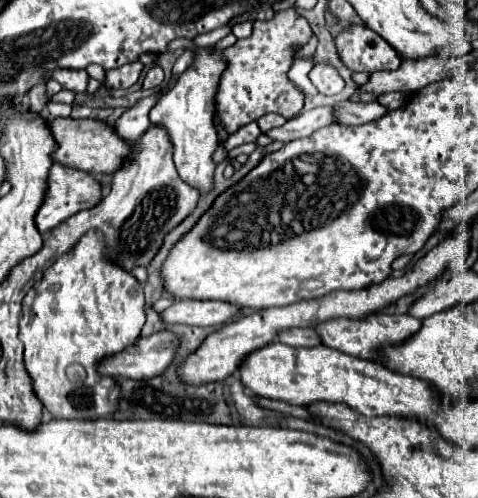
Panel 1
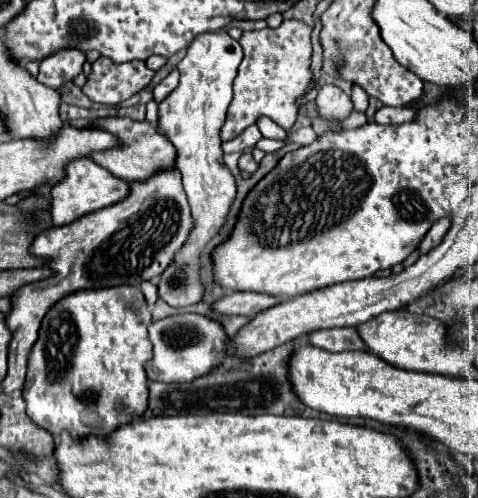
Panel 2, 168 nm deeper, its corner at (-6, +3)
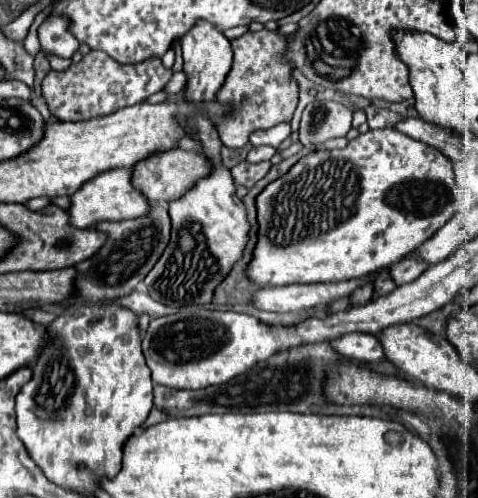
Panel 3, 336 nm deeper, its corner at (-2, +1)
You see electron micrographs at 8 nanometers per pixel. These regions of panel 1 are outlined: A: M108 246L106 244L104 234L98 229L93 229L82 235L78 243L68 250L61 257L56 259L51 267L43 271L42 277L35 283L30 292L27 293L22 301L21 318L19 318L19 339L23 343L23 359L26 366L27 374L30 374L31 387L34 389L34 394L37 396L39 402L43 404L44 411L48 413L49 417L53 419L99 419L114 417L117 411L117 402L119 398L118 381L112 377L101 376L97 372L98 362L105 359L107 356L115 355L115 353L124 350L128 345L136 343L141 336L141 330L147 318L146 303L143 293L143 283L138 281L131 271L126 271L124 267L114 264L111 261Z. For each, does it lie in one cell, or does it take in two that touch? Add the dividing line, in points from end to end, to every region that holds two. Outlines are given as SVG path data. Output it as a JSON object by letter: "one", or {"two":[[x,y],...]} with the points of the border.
{"A":"one"}

